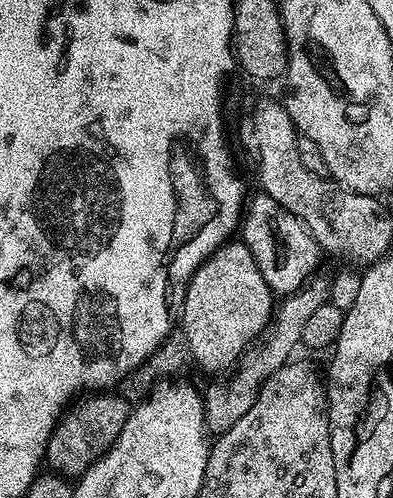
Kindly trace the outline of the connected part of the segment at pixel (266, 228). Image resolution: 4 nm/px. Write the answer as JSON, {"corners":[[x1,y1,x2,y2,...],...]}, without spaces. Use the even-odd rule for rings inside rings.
{"corners":[[256,193,245,203,241,220,241,242,253,253,261,277,271,286,276,296,296,294,299,288,316,274,321,250,309,229,297,216,279,207,277,201,264,193]]}

